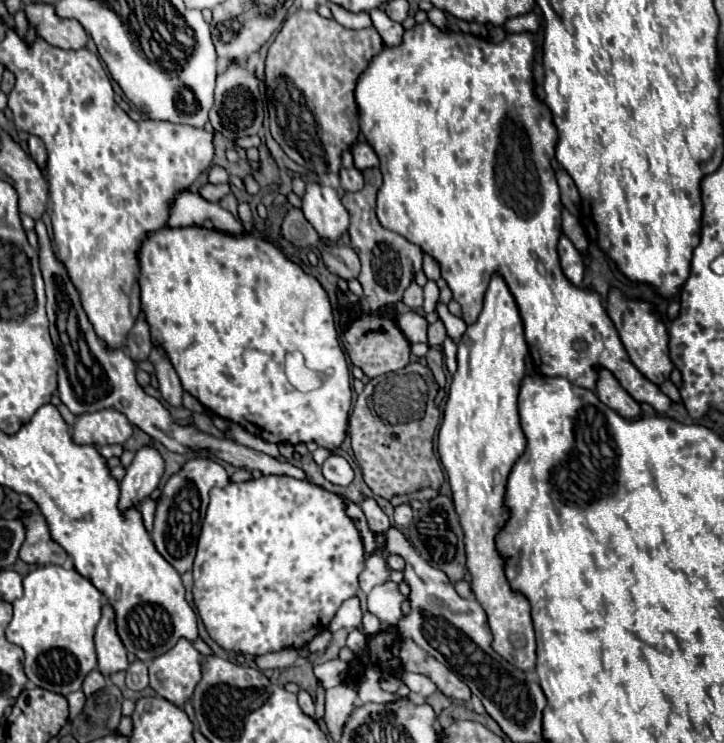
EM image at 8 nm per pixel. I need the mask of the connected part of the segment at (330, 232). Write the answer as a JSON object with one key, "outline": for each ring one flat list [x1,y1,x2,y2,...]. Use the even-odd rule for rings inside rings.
{"outline":[[307,183,301,207,305,219,323,239,337,241,349,227,349,213,335,189,321,183]]}

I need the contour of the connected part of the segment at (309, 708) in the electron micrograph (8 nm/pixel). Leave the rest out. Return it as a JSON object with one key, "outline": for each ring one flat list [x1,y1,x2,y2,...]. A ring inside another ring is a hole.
{"outline":[[299,691,299,705,301,705,301,709,303,709,303,713,305,715,309,715,309,717,315,717,315,703,313,703,313,699,311,699,311,695,307,693,307,691]]}

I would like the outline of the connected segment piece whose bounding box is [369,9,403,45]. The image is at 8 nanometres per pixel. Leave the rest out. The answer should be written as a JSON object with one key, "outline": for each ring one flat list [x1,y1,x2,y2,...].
{"outline":[[371,9,369,15,371,15,371,21,373,21,373,27,377,29,377,33,381,35,385,45,399,45,401,43,403,27,399,23,391,21,381,9]]}

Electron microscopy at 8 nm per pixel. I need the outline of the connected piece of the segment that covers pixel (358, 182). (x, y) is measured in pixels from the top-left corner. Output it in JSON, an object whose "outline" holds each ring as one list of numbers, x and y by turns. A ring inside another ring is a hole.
{"outline":[[341,167,341,187,343,191,361,191,363,189,363,175,359,169,345,169]]}

